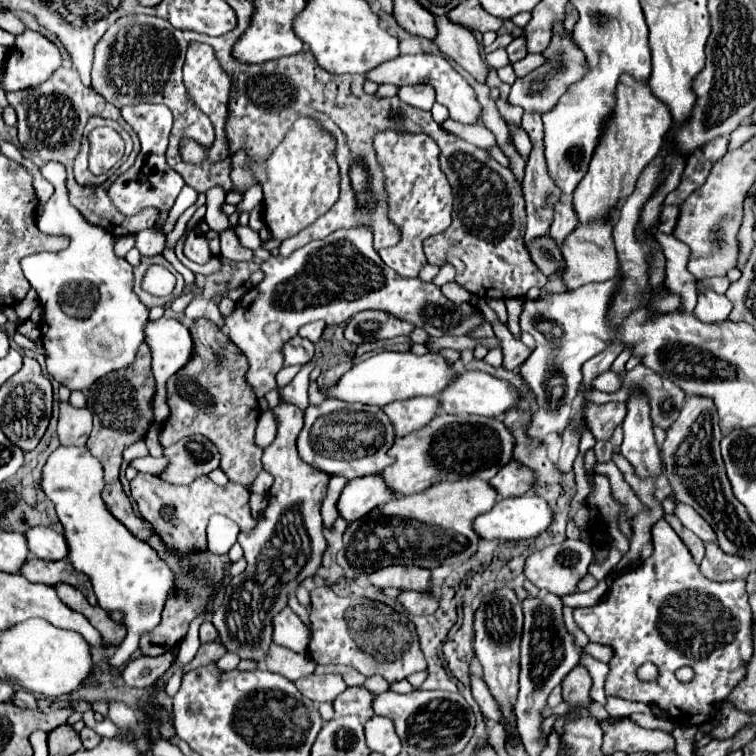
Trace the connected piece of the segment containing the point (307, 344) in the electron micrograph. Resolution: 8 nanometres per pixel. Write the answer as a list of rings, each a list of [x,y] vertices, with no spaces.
[[[294,336],[282,346],[282,354],[284,354],[284,366],[306,364],[314,356],[314,344],[310,340],[304,340],[302,336]]]

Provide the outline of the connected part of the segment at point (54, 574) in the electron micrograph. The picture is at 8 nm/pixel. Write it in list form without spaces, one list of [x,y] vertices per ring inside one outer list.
[[[30,556],[24,564],[24,568],[20,570],[22,576],[26,576],[32,582],[44,582],[44,584],[60,584],[66,582],[74,588],[78,588],[92,606],[98,606],[96,602],[96,594],[92,590],[90,578],[78,570],[74,570],[74,566],[68,560],[58,560],[58,562],[48,562],[48,560],[40,560],[36,556]]]

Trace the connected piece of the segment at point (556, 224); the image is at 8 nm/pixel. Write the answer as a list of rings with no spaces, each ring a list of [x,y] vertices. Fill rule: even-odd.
[[[560,200],[560,204],[556,204],[556,214],[550,230],[552,240],[556,240],[556,244],[562,246],[566,236],[570,236],[576,226],[578,226],[578,220],[576,220],[576,212],[572,212],[570,200]]]

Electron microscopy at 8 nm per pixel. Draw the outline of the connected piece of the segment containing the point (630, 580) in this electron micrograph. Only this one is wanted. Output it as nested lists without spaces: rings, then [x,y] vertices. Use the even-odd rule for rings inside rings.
[[[656,522],[652,526],[652,546],[654,552],[646,560],[642,560],[642,564],[620,574],[612,582],[610,592],[596,606],[574,610],[574,620],[592,642],[614,648],[610,674],[606,678],[608,696],[656,704],[658,708],[668,712],[674,724],[700,726],[714,718],[716,704],[722,702],[744,680],[748,660],[754,652],[752,610],[746,594],[746,580],[712,582],[702,576],[692,554],[668,522]],[[644,662],[654,662],[658,666],[660,678],[656,682],[640,682],[636,678],[636,668]],[[682,666],[690,666],[696,672],[694,680],[688,684],[682,684],[674,678],[674,672]]]

